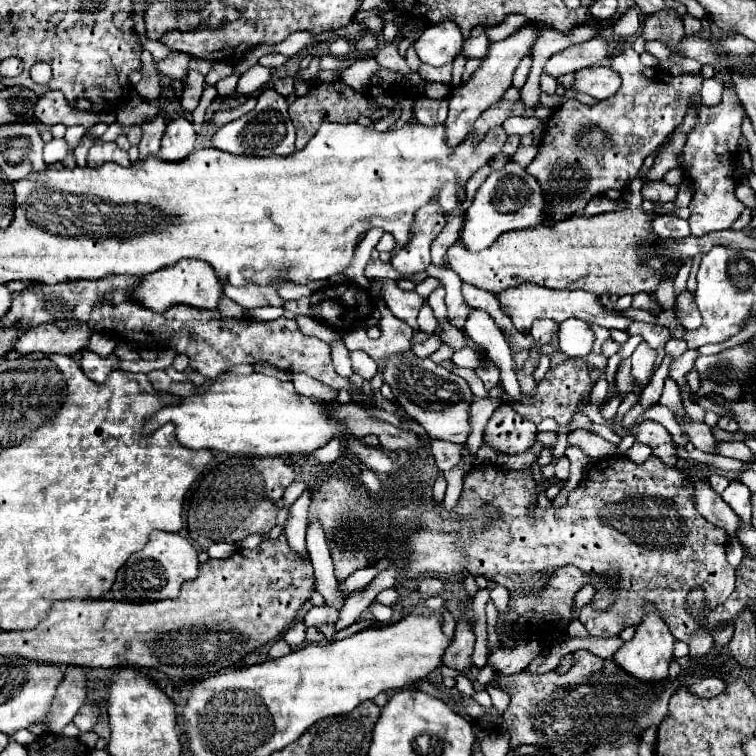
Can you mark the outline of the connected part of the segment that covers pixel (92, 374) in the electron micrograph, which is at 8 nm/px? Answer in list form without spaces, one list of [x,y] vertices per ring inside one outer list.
[[[83,352],[83,358],[81,358],[81,364],[79,364],[79,366],[83,368],[85,376],[91,378],[93,382],[105,382],[107,374],[117,368],[115,362],[117,362],[115,356],[103,360],[103,358],[99,358],[95,352]]]

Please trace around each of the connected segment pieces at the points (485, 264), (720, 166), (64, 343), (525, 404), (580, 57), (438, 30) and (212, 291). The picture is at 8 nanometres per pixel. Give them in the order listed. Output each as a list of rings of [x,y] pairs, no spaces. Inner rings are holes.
[[[617,210],[617,212],[605,212],[605,214],[597,214],[597,216],[571,216],[569,220],[561,220],[559,224],[553,224],[553,226],[539,226],[539,228],[527,228],[527,230],[511,230],[511,232],[505,232],[503,236],[499,236],[499,240],[495,240],[493,246],[481,250],[481,252],[471,252],[467,248],[463,248],[463,242],[457,240],[451,248],[449,248],[449,254],[447,254],[447,260],[449,260],[449,268],[453,272],[459,274],[459,278],[467,284],[473,284],[477,288],[483,288],[487,292],[493,292],[493,294],[499,294],[507,288],[515,288],[519,284],[525,284],[525,282],[531,282],[531,284],[539,284],[539,286],[545,286],[545,288],[555,288],[555,290],[585,290],[585,292],[595,292],[597,296],[601,296],[603,292],[609,292],[609,294],[617,294],[617,296],[623,296],[623,294],[635,294],[635,292],[647,292],[647,294],[653,294],[657,290],[657,282],[661,278],[661,274],[667,274],[667,270],[663,268],[663,272],[655,272],[647,266],[649,258],[651,256],[639,256],[635,252],[635,246],[643,246],[643,244],[649,244],[651,240],[657,240],[657,236],[653,234],[651,230],[651,212],[645,212],[645,210]]]
[[[724,88],[721,104],[707,108],[701,106],[699,122],[691,130],[681,168],[687,174],[687,180],[693,184],[693,200],[689,204],[689,226],[693,236],[705,236],[715,230],[729,230],[731,224],[743,214],[745,204],[735,196],[737,180],[731,176],[733,172],[733,158],[739,154],[737,138],[741,136],[741,120],[745,110],[737,98],[735,90]]]
[[[41,324],[39,328],[27,328],[13,340],[13,352],[17,354],[73,354],[87,346],[91,328],[73,326],[59,330],[55,324]]]
[[[563,362],[559,364],[555,370],[549,370],[545,374],[545,378],[537,384],[535,394],[531,398],[525,398],[519,404],[513,404],[513,408],[527,420],[531,420],[533,424],[539,424],[543,418],[553,418],[557,424],[567,424],[573,416],[573,410],[577,406],[577,402],[581,400],[583,394],[587,394],[591,390],[591,380],[587,374],[587,364],[585,362]]]
[[[593,38],[593,40],[587,40],[583,44],[569,46],[567,50],[553,54],[547,60],[543,72],[553,76],[553,78],[559,78],[563,74],[577,72],[581,68],[599,66],[599,62],[605,56],[611,56],[613,52],[615,52],[615,44],[609,44],[603,38]]]
[[[443,20],[439,24],[427,26],[415,48],[421,62],[431,66],[445,66],[451,64],[461,52],[463,34],[459,32],[459,26],[455,22]]]
[[[183,260],[183,262],[173,264],[171,268],[163,268],[153,274],[145,274],[141,276],[141,284],[133,292],[133,298],[137,302],[143,302],[143,306],[155,312],[165,312],[173,304],[187,304],[195,308],[217,310],[221,296],[223,296],[223,284],[215,276],[215,270],[203,260]]]

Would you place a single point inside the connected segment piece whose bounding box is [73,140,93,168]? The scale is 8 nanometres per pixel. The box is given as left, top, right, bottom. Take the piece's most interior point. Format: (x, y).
(80, 152)

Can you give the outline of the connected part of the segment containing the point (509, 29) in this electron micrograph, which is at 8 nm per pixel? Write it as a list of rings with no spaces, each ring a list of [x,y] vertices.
[[[510,14],[497,26],[497,30],[491,28],[489,38],[491,38],[491,42],[497,42],[501,38],[507,38],[509,34],[515,33],[526,22],[527,19],[522,14]]]

